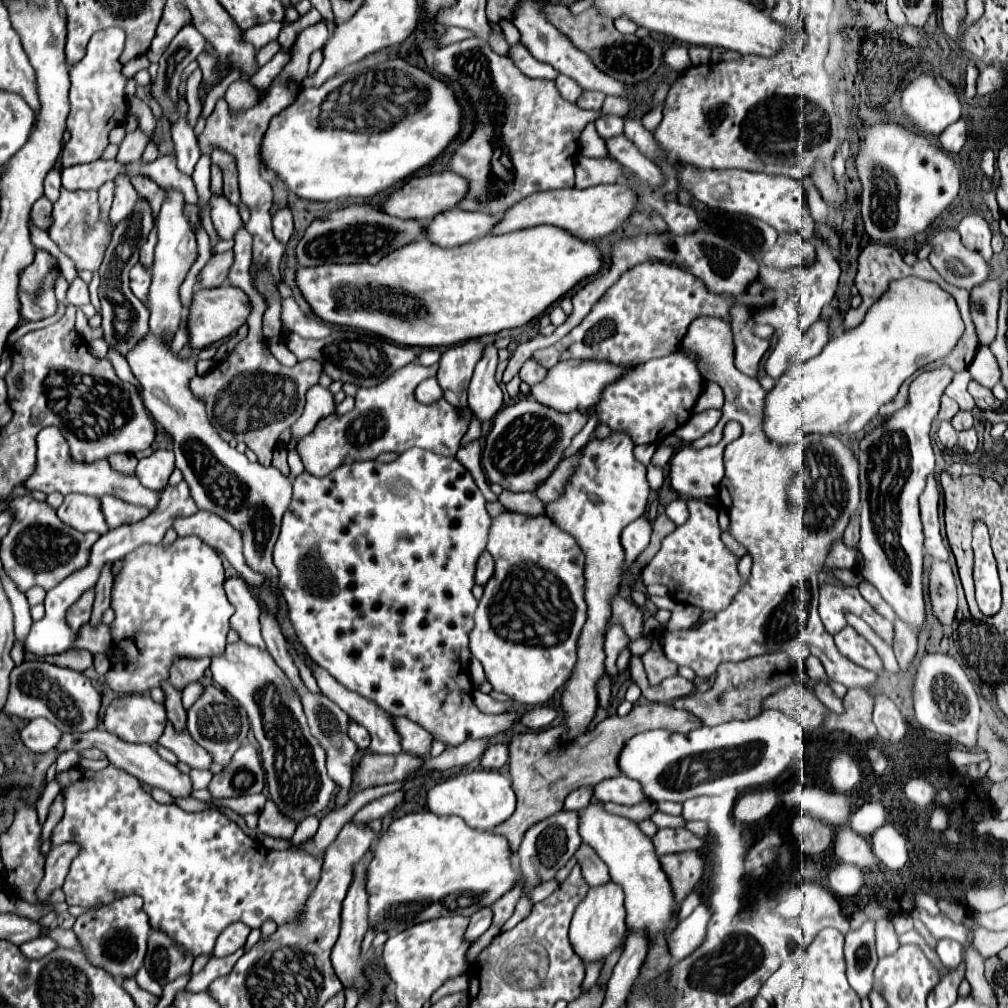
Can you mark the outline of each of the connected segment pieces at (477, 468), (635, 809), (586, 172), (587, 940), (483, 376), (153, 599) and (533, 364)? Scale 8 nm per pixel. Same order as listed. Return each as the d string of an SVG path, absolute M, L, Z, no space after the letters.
M475 439L475 441L467 443L467 445L463 445L463 447L457 451L455 457L457 457L457 461L473 475L473 479L475 479L479 491L483 493L483 497L485 497L487 501L497 501L497 495L489 489L489 481L485 479L485 473L481 471L481 445L479 445L479 441Z
M645 801L645 803L639 803L639 805L631 805L631 807L605 803L605 809L617 813L617 815L623 815L627 819L635 819L635 823L639 823L643 819L649 819L649 815L655 811L655 803L653 801Z
M577 159L575 167L575 187L577 189L587 189L595 187L601 183L613 183L623 177L619 167L613 167L611 161L607 159Z
M609 881L605 885L589 887L585 899L577 905L569 929L569 939L573 943L573 949L577 955L585 959L585 963L595 961L599 957L607 957L613 949L617 949L625 935L625 907L623 907L623 889Z
M487 343L483 349L483 357L475 365L469 385L469 407L481 419L481 423L485 423L483 435L487 435L493 415L503 407L503 393L495 381L495 367L497 347L493 343Z
M187 535L177 537L171 545L141 545L121 561L123 567L115 575L111 589L111 609L115 611L115 619L109 629L113 645L123 651L123 663L113 663L105 673L105 681L113 693L149 693L153 687L161 687L161 683L169 679L169 669L175 659L217 657L225 651L225 637L229 633L233 607L227 603L223 589L225 575L221 557L209 545L195 535Z
M533 357L527 359L519 371L519 377L521 381L525 381L527 385L533 385L533 383L539 383L543 377L545 377L545 367L541 367Z

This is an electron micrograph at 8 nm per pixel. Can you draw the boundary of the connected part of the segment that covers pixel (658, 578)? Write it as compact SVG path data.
M689 499L689 519L683 525L677 525L675 531L663 539L659 553L643 567L641 579L645 585L651 585L651 583L667 585L669 595L675 601L701 607L707 613L717 613L721 607L727 607L727 603L731 603L733 595L741 589L741 583L745 583L745 579L737 573L737 563L739 563L739 557L733 555L721 541L717 509L701 499Z

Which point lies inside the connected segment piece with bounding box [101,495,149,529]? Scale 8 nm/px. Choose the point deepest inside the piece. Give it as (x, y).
(117, 513)

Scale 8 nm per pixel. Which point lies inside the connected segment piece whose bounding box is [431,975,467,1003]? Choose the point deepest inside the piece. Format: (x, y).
(459, 983)

